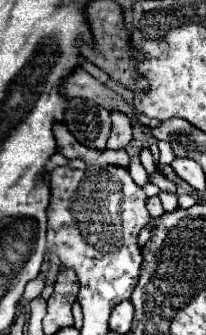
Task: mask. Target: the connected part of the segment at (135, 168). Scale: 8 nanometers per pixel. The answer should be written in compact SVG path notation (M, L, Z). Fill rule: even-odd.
M131 157L129 173L131 173L131 177L133 177L133 181L135 181L137 187L143 187L143 185L147 183L147 173L145 173L145 169L143 169L143 165L141 165L141 161L139 161L139 157Z

